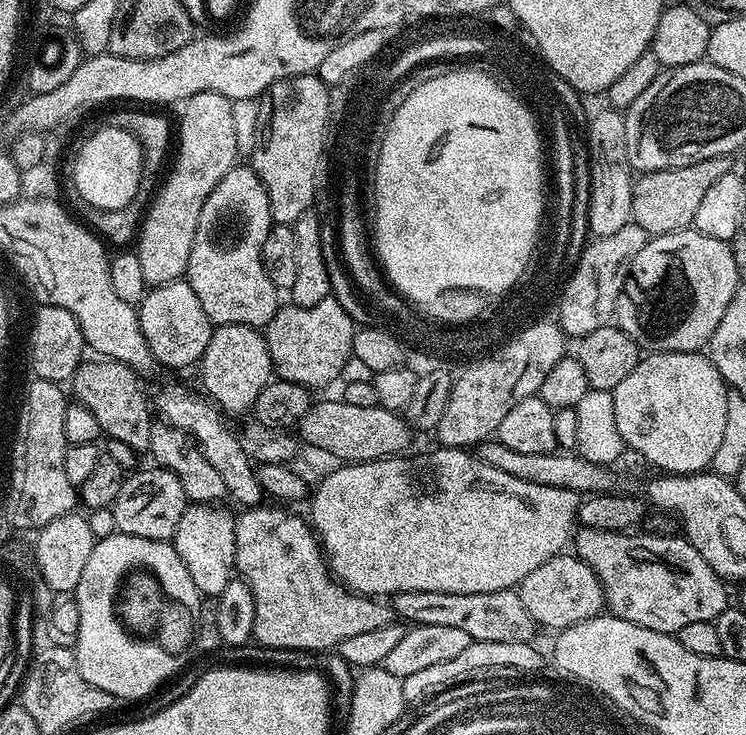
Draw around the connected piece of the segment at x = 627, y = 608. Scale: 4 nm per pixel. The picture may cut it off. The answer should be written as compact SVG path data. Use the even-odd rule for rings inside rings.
M581 527L574 536L575 555L585 560L600 579L600 584L604 587L604 603L611 615L626 622L634 622L634 626L646 626L646 630L679 634L682 626L687 626L689 622L715 622L718 614L729 607L728 592L724 589L725 581L712 571L706 558L702 558L702 554L698 554L698 550L694 550L694 546L683 535L632 535L636 534L629 534L624 530L607 532L601 528Z

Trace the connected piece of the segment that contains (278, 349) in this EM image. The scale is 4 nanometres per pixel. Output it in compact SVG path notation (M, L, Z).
M331 294L314 306L298 306L291 302L277 307L274 318L265 324L262 335L270 350L272 371L286 382L298 382L304 388L317 390L336 380L340 371L353 359L352 343L357 325Z

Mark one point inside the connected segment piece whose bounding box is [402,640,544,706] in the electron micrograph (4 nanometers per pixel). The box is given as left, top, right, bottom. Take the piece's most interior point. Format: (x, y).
(480, 656)

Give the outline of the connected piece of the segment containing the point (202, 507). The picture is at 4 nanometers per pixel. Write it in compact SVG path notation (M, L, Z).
M189 503L188 509L182 514L182 519L178 521L178 530L174 530L170 541L178 550L178 558L186 562L186 570L190 570L190 578L194 581L194 586L199 590L201 597L204 598L220 597L222 590L226 590L226 586L234 579L236 572L236 551L234 550L236 516L220 507L224 506Z

